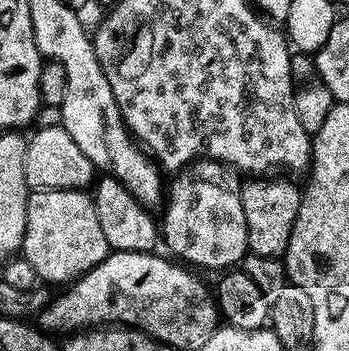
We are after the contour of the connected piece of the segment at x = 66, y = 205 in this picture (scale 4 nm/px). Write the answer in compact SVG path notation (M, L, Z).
M43 188L30 191L27 202L27 230L21 252L23 258L31 262L31 266L35 266L38 281L49 286L68 285L78 280L87 270L99 266L99 262L103 262L103 258L107 258L110 251L107 238L99 227L99 214L95 214L95 202L88 191L80 188Z

